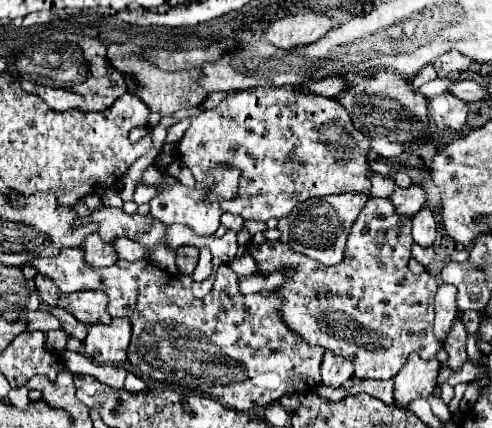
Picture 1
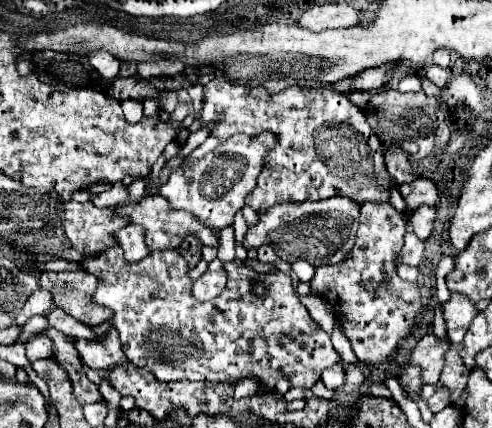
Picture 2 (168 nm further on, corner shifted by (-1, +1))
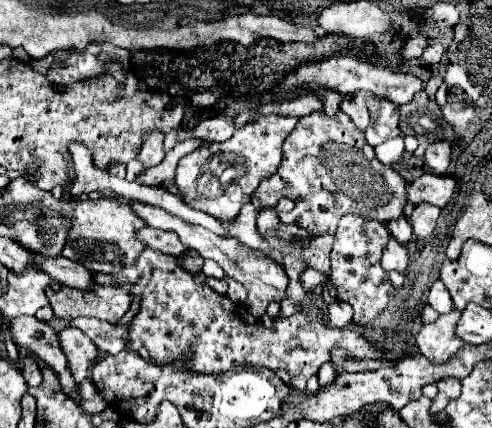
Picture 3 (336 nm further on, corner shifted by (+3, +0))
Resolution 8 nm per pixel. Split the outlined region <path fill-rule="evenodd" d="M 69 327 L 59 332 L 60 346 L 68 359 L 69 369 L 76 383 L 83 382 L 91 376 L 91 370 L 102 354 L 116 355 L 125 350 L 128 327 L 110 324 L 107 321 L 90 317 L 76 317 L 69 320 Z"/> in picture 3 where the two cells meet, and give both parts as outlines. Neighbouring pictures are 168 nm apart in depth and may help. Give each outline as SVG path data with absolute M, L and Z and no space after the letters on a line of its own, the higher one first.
M76 317L69 320L68 325L86 334L102 354L116 355L125 350L128 337L127 326L121 327L90 317Z
M66 327L59 332L60 346L68 359L69 369L76 383L91 376L91 370L99 361L102 352L80 329Z

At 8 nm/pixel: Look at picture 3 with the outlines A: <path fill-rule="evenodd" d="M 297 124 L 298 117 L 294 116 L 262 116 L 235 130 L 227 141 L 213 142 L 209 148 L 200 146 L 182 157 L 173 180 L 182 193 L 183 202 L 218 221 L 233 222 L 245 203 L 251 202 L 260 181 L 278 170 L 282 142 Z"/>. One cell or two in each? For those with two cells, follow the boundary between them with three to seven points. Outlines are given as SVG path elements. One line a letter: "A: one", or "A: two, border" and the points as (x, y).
A: one

